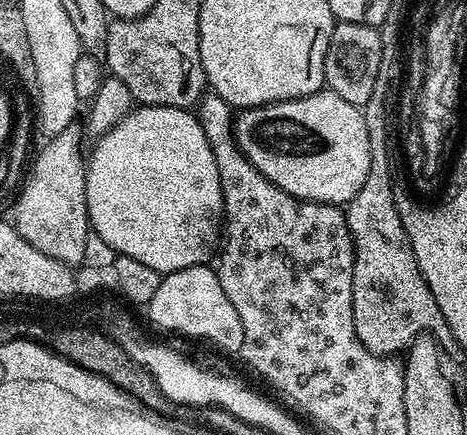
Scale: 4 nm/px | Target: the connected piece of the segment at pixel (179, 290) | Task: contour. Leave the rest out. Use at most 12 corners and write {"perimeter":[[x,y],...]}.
{"perimeter":[[207,264],[164,275],[145,313],[238,352],[241,316]]}

